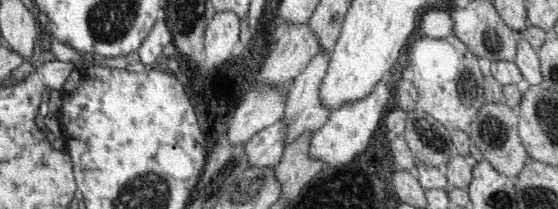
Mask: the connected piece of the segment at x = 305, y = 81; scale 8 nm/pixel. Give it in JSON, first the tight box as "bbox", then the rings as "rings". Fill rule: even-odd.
{"bbox":[277,51,331,145],"rings":[[[331,51],[327,53],[318,53],[305,67],[305,70],[298,74],[293,80],[289,88],[287,96],[287,106],[285,106],[285,112],[281,114],[281,118],[277,120],[285,121],[287,123],[287,134],[285,134],[286,144],[290,145],[295,142],[295,139],[304,132],[311,131],[315,132],[319,127],[323,126],[329,116],[331,116],[331,111],[325,109],[321,105],[321,99],[319,99],[319,88],[321,88],[321,82],[329,70],[329,58],[331,58]]]}

